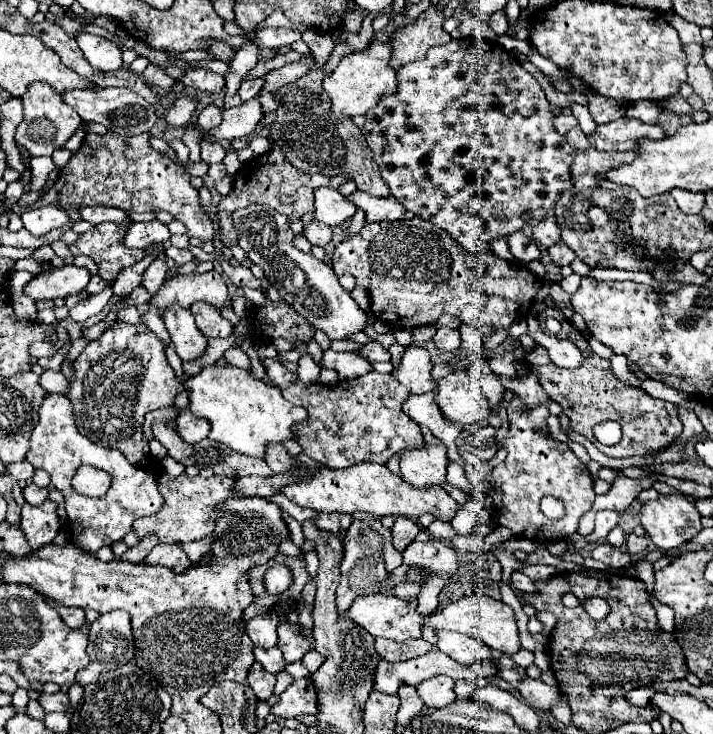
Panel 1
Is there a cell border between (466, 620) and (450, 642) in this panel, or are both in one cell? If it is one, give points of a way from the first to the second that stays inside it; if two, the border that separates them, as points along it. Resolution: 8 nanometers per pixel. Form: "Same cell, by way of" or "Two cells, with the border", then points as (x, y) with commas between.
Two cells, with the border (436, 630), (454, 631), (468, 635), (487, 645), (494, 655)

